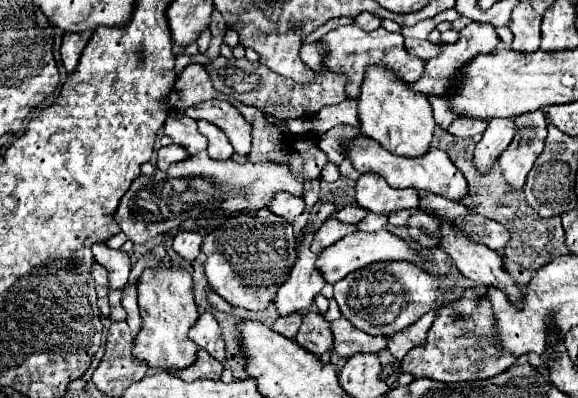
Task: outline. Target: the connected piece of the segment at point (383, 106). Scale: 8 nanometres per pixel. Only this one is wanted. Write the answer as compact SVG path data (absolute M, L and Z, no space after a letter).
M370 66L362 84L362 94L358 98L358 116L360 116L360 134L376 140L388 152L418 158L430 150L434 134L434 116L426 96L414 94L406 82L400 82L384 66Z

